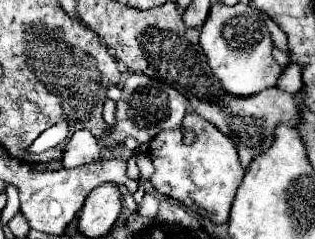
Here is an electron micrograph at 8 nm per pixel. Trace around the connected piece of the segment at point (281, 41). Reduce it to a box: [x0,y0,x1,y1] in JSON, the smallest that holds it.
[265,16,289,54]

